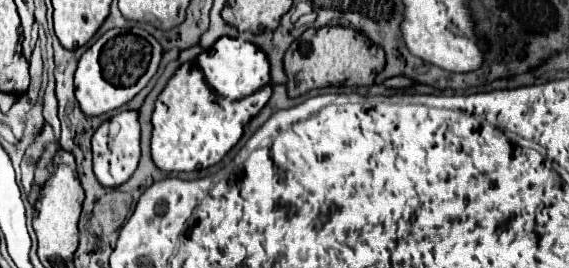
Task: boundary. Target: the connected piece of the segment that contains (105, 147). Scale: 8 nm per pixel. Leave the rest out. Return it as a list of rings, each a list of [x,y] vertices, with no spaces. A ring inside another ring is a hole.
[[[123,110],[115,116],[115,120],[119,122],[121,130],[117,136],[109,138],[109,122],[103,122],[95,136],[93,136],[93,170],[97,180],[103,186],[121,186],[125,184],[133,172],[137,170],[139,158],[141,158],[141,128],[139,128],[139,112],[137,110]]]

